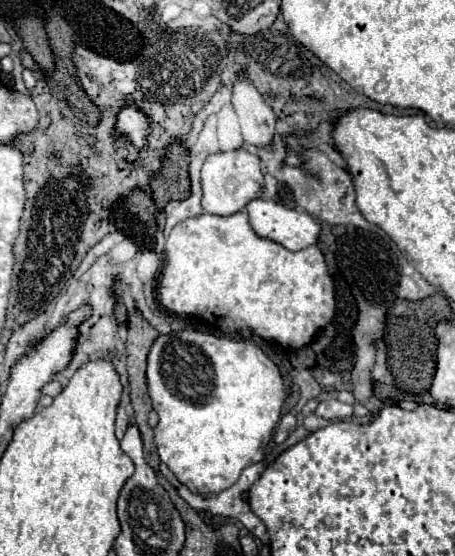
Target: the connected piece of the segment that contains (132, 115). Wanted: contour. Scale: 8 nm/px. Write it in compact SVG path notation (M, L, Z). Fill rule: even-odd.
M126 102L118 112L116 112L116 124L114 124L114 134L116 136L126 136L126 142L144 148L148 142L148 136L152 132L152 120L142 112L134 102Z

